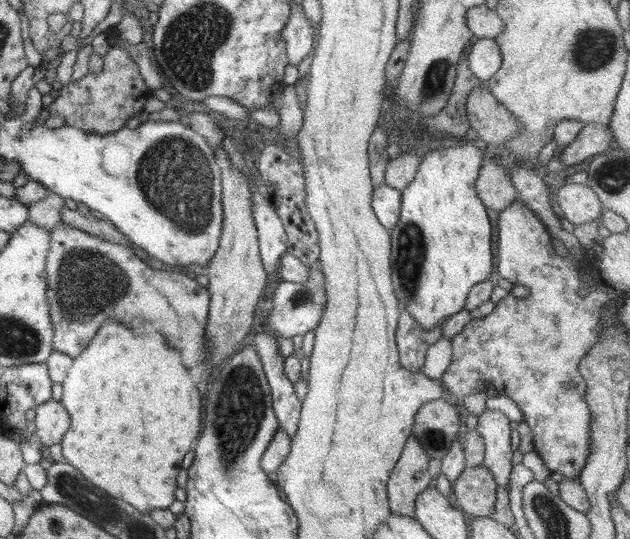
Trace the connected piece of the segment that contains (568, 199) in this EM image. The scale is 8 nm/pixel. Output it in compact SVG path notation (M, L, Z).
M567 182L558 190L558 204L564 216L575 226L600 219L604 210L592 188Z

